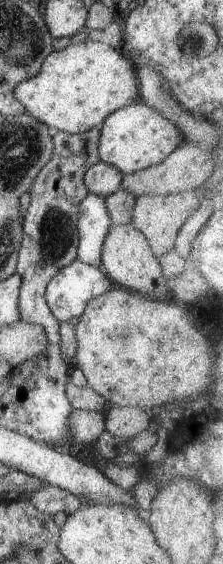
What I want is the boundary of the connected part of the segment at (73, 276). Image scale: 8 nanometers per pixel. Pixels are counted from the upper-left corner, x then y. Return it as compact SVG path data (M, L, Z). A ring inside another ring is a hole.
M76 259L59 270L47 284L45 299L59 323L78 318L91 298L109 291L114 284L98 267Z

